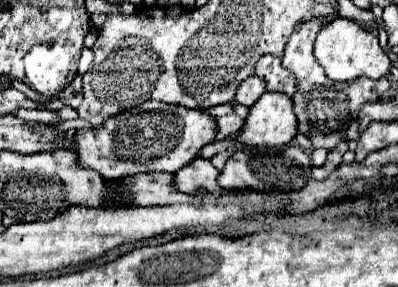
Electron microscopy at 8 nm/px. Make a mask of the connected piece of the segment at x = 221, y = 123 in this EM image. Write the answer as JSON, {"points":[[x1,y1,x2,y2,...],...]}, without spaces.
{"points":[[223,115,223,117,217,117,215,119,215,127,217,127,217,135,215,135,215,141,221,141,221,139,227,139,229,135,233,135,233,131,239,131,241,129,241,123,243,119,237,117,237,115]]}

